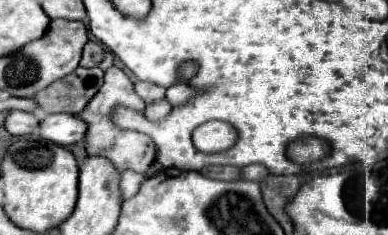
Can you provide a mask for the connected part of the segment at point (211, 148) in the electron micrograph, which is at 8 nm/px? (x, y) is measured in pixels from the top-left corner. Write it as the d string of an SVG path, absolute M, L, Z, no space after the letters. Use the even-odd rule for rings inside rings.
M208 121L196 129L192 139L194 139L196 149L200 149L204 153L216 153L216 151L224 151L236 143L236 129L224 121Z

